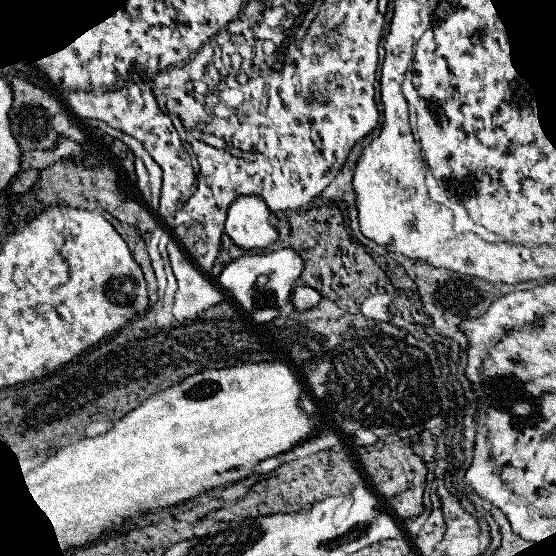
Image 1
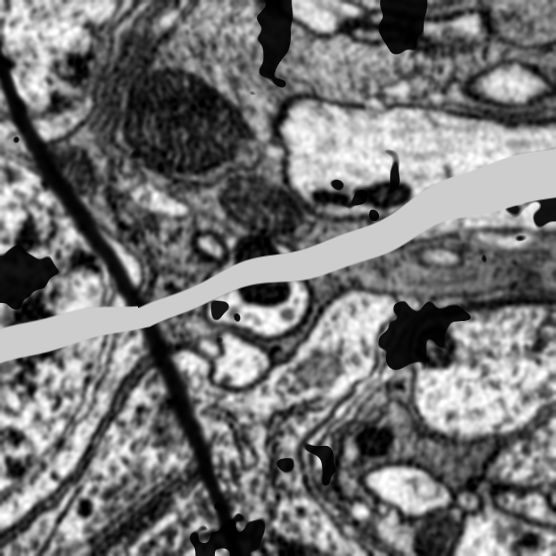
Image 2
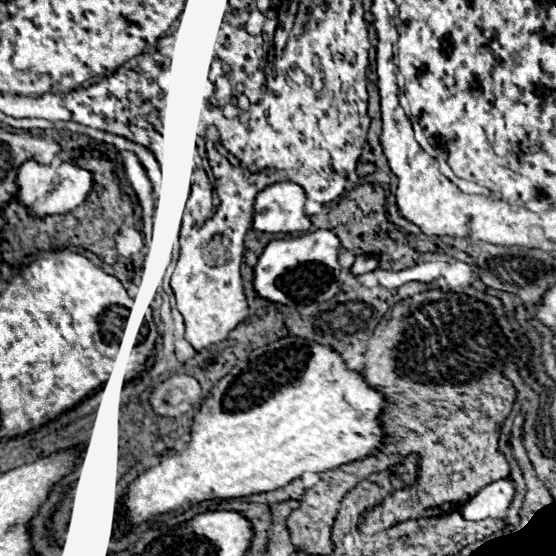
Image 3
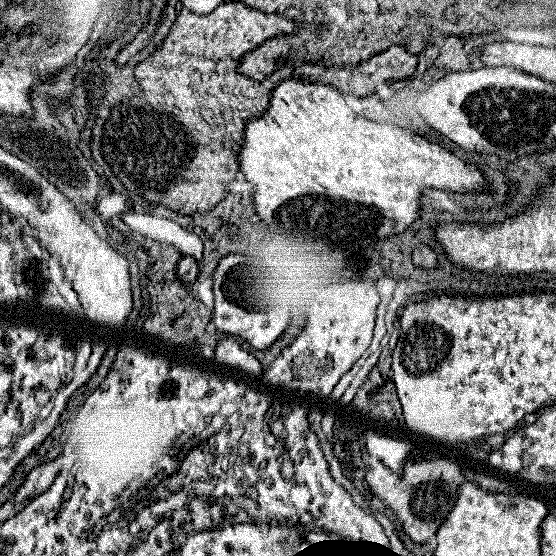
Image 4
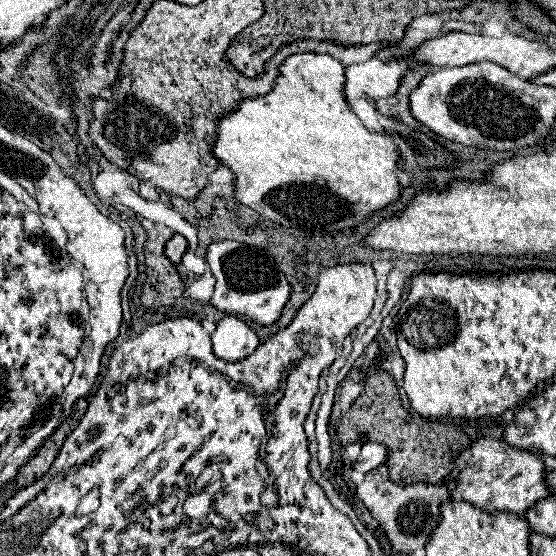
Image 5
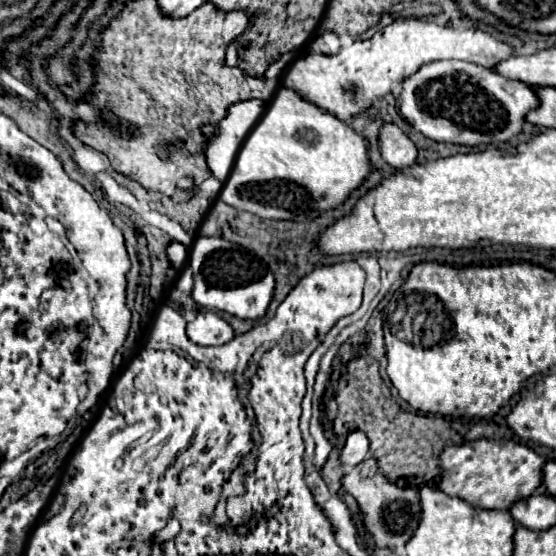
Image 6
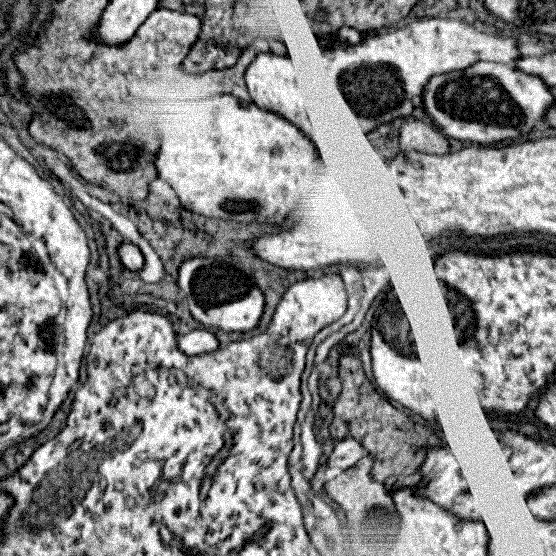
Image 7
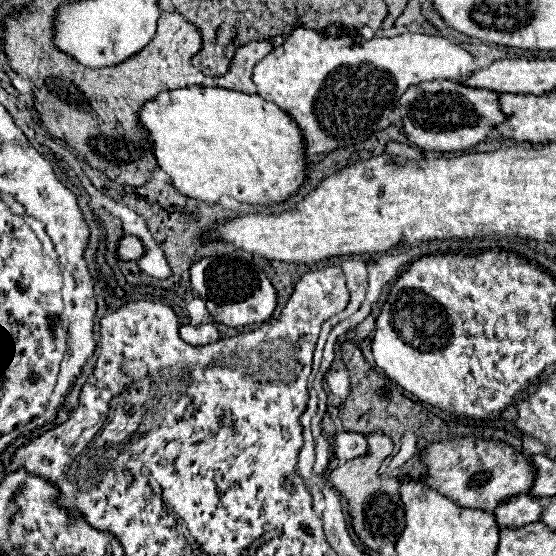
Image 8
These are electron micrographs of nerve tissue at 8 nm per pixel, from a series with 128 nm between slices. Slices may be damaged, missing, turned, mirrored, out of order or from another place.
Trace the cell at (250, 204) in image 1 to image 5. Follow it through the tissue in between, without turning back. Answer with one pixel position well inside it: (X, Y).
(234, 341)

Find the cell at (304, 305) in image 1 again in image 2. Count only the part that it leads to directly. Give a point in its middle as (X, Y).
(211, 244)

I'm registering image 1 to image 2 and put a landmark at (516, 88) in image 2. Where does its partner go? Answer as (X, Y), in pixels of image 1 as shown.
(140, 532)

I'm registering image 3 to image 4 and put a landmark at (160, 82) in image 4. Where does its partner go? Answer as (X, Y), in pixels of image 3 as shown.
(500, 391)

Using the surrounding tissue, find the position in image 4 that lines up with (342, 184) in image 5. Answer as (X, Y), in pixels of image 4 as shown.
(339, 195)

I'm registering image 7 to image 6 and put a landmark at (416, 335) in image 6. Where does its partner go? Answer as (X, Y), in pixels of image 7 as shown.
(408, 345)

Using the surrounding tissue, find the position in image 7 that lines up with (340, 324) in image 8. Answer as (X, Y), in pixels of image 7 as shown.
(328, 329)

